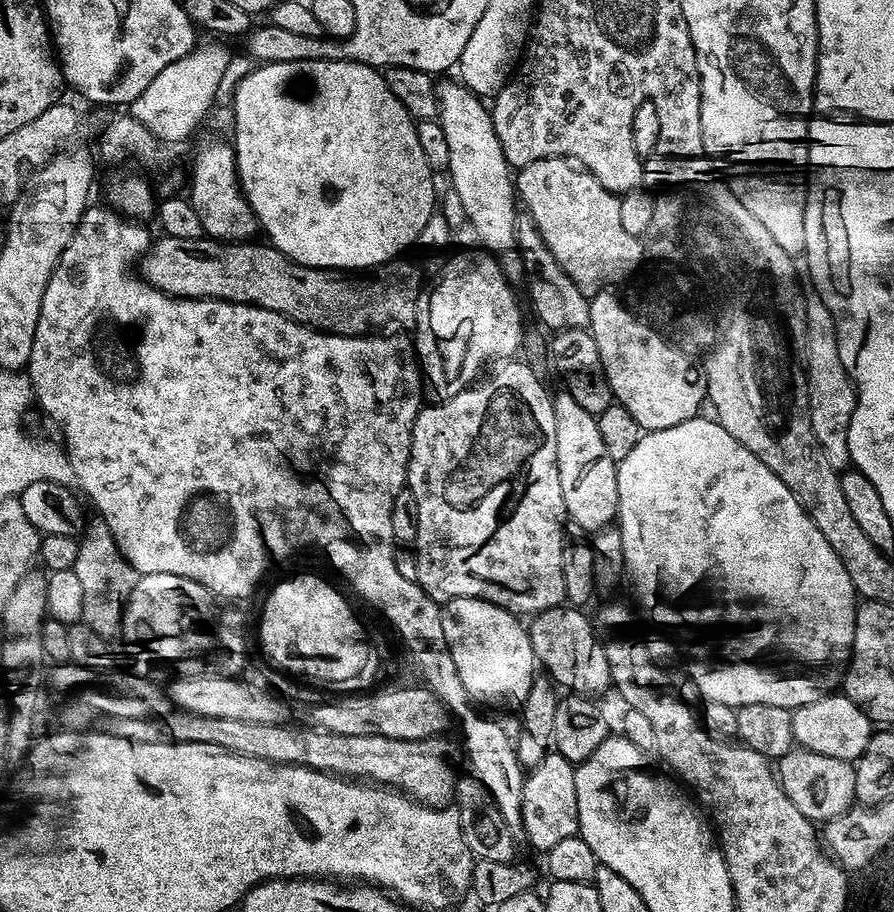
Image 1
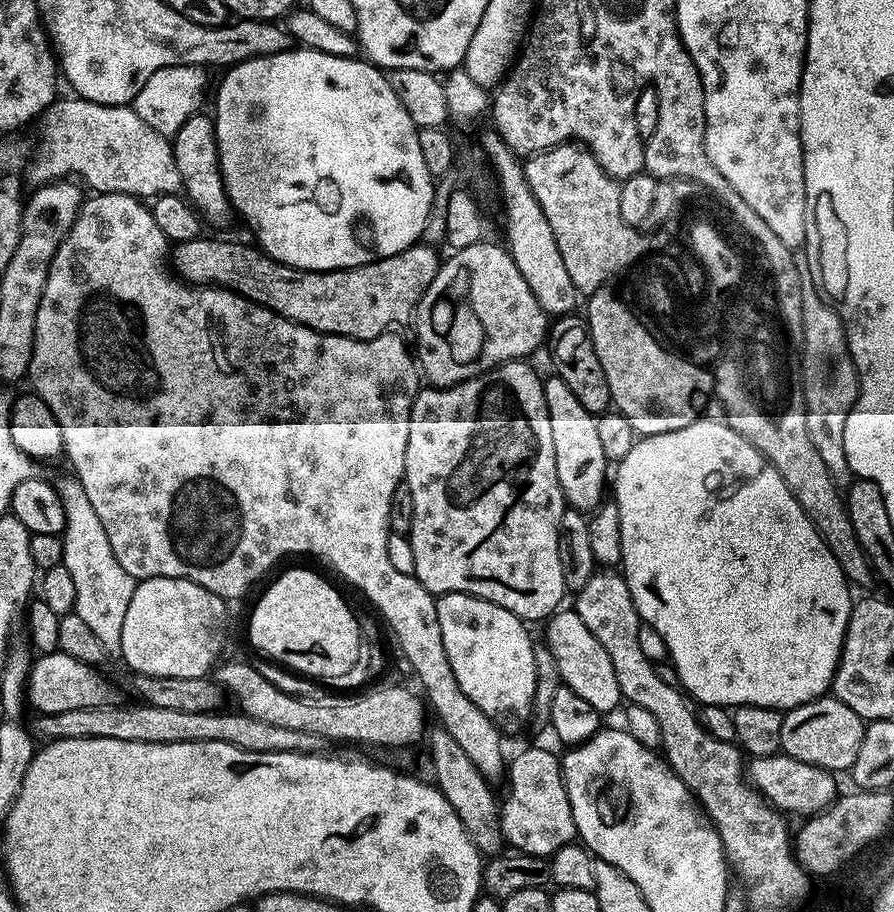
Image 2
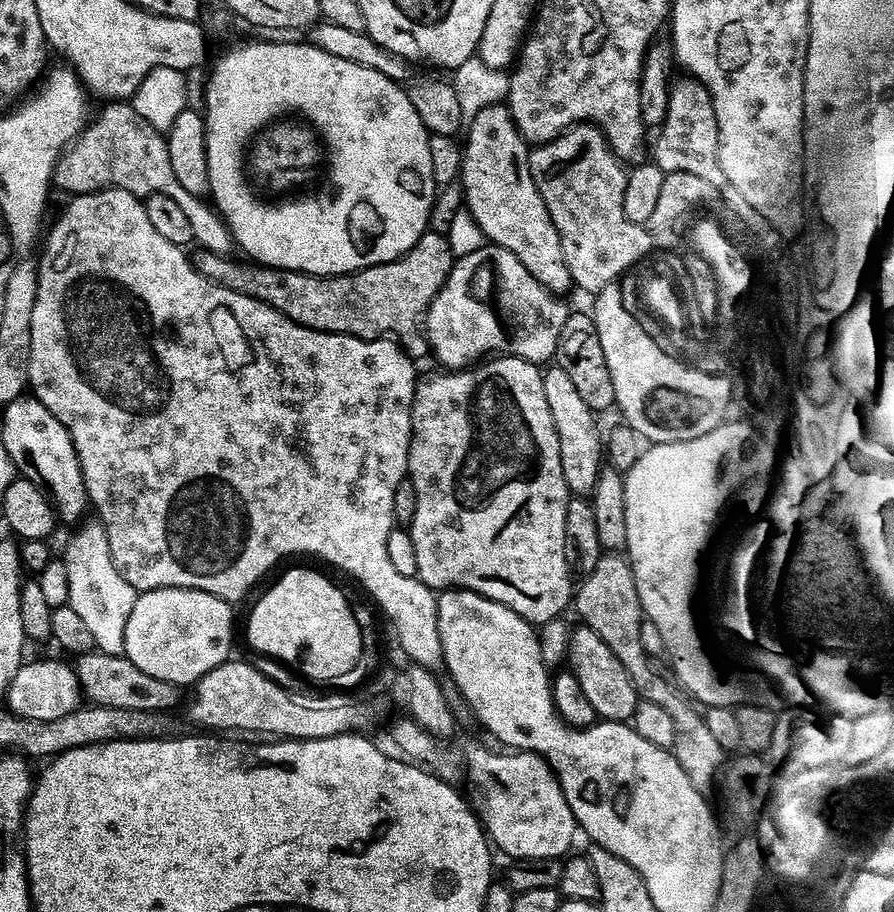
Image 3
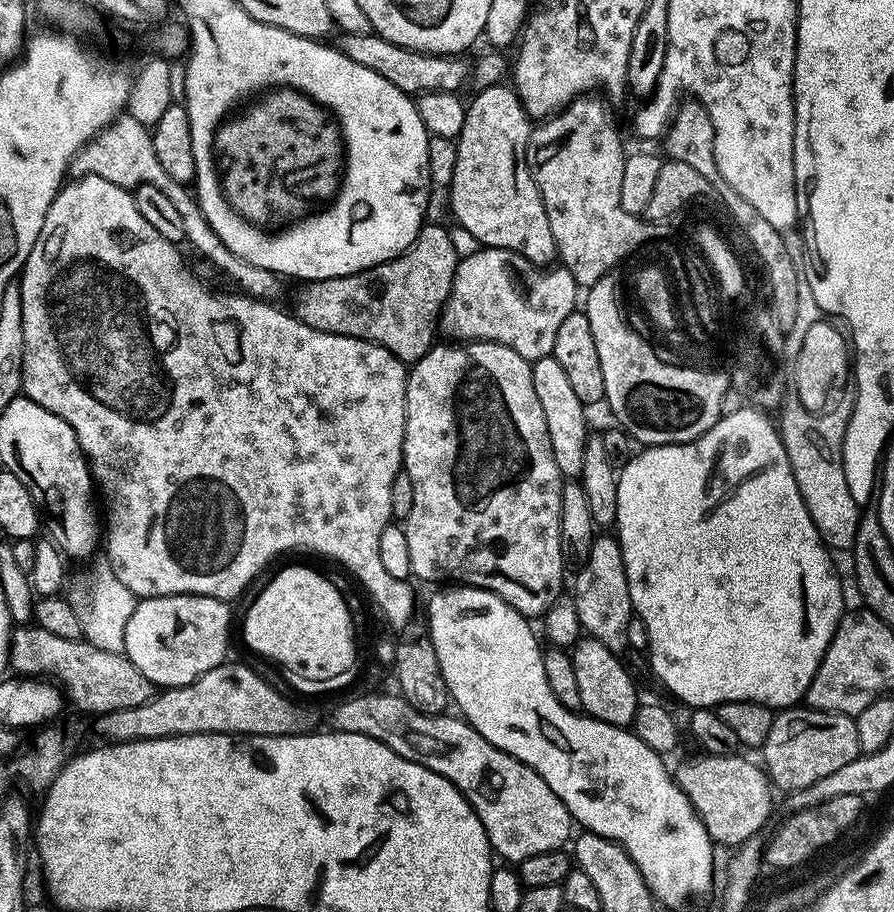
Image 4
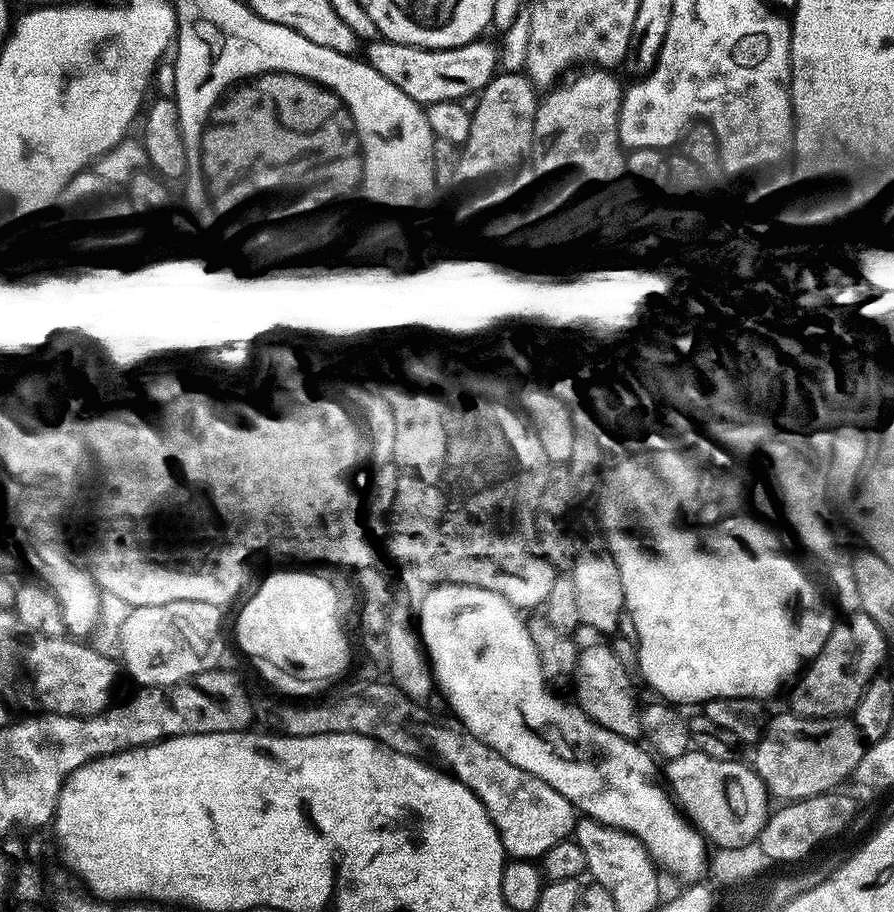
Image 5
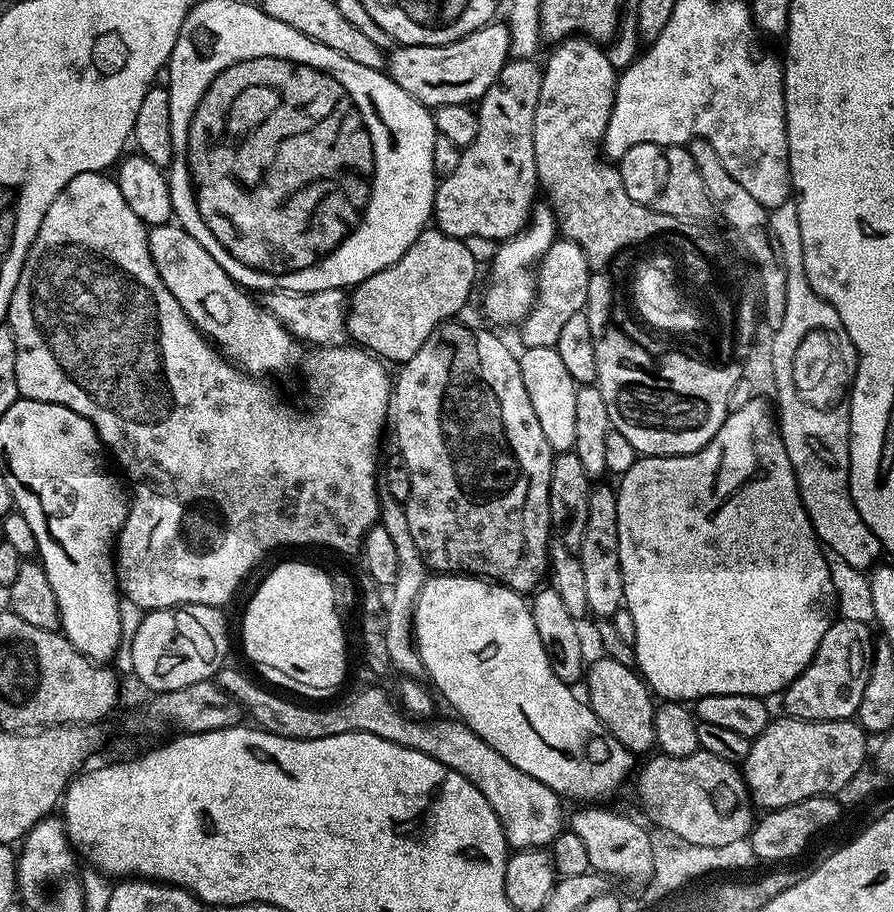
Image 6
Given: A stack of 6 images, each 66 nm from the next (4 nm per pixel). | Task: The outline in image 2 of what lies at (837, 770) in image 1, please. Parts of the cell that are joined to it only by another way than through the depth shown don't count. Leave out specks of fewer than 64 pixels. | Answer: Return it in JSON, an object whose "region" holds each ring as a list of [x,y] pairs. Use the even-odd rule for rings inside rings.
{"region":[[[783,754],[757,756],[747,765],[746,772],[751,783],[763,793],[769,804],[785,814],[797,812],[800,818],[823,812],[838,796],[838,791],[836,792],[837,777],[827,768],[798,762],[798,758],[790,758]]]}

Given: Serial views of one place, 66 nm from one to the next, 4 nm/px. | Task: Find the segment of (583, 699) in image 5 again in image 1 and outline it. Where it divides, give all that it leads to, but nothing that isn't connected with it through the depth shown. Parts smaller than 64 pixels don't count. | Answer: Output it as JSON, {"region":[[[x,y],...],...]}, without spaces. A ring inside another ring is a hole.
{"region":[[[561,606],[545,612],[535,613],[532,624],[527,625],[530,646],[534,650],[539,667],[561,689],[571,690],[576,694],[596,694],[592,692],[609,691],[612,679],[610,666],[606,666],[606,654],[601,637],[593,621],[583,616],[576,606]]]}

